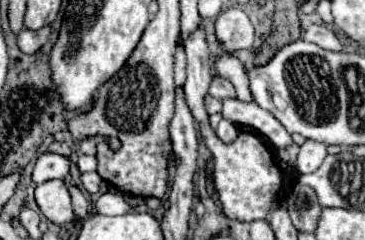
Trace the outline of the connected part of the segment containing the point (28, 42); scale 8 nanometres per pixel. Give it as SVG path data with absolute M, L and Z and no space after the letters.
M42 27L38 31L30 31L30 29L22 29L18 35L18 47L22 53L36 53L50 35L50 27Z

